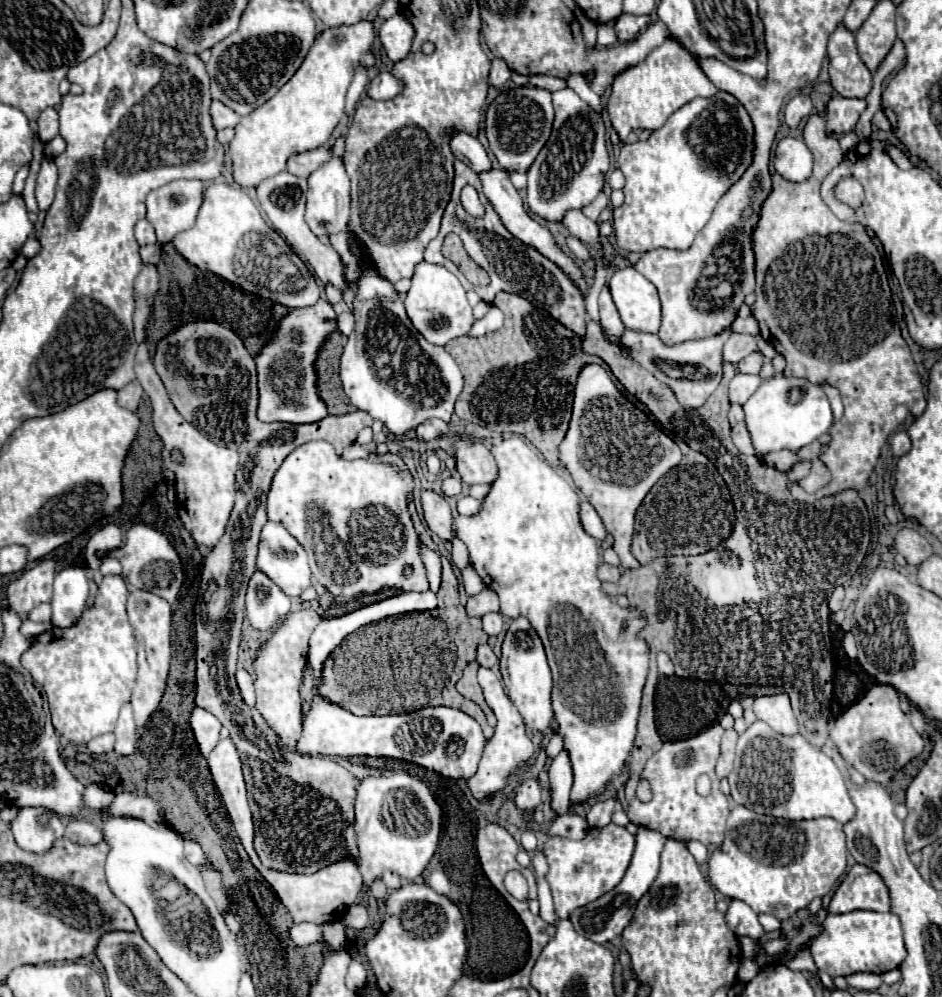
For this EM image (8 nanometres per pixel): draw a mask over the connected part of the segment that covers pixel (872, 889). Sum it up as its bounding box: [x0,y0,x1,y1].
[827,865,889,913]

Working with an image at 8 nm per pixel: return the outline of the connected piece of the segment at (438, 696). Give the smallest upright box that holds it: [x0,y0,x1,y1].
[301,557,495,739]

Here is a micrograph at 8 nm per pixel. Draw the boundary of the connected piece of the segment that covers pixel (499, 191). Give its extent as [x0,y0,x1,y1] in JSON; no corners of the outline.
[479,169,589,295]

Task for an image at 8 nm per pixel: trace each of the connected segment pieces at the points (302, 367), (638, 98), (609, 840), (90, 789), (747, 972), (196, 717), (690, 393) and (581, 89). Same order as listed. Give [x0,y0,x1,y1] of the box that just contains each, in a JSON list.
[[255,299,337,423],[607,37,717,139],[541,823,635,919],[85,783,115,811],[737,959,759,981],[189,707,221,757],[621,329,731,409],[565,75,601,111]]

